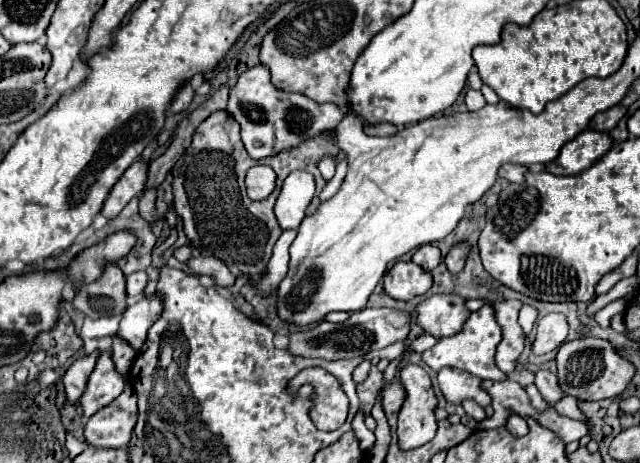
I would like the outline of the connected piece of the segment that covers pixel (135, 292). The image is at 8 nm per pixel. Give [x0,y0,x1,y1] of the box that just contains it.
[127,272,147,298]

